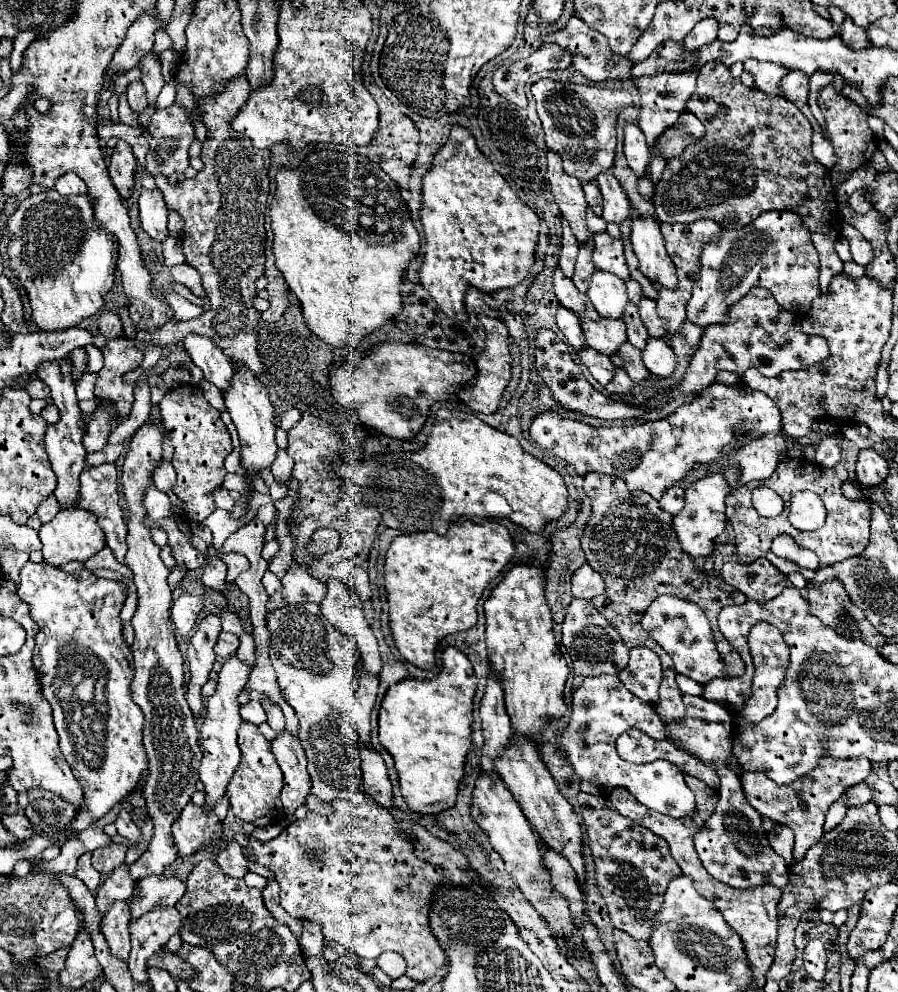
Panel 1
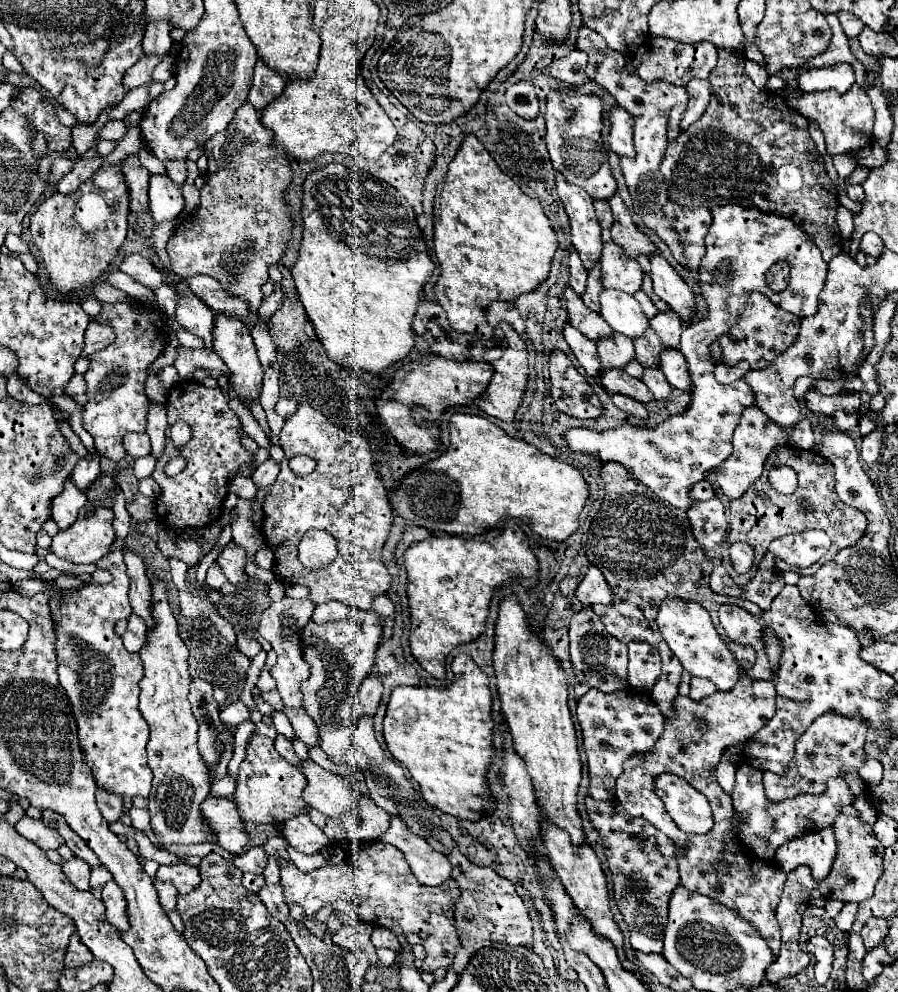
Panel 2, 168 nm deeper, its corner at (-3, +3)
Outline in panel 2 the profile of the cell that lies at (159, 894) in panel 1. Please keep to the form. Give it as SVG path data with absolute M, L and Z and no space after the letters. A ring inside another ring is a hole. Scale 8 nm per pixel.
M188 863L160 865L156 877L162 879L162 881L172 881L180 895L190 893L194 887L200 885L200 871L198 871L198 867L192 867Z

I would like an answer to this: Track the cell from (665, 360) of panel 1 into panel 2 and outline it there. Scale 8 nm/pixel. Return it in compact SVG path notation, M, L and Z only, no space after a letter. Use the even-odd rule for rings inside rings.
M666 349L660 355L660 363L662 363L662 373L666 375L668 383L680 391L690 391L692 389L692 381L690 381L690 373L688 373L688 365L686 359L682 357L680 351L676 349Z

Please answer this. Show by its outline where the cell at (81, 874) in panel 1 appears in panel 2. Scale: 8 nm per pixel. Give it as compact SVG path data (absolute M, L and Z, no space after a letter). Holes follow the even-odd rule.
M74 857L74 859L70 859L70 861L62 861L62 871L64 871L64 875L68 877L68 881L70 881L76 889L80 889L80 891L88 889L90 867L88 867L86 863L78 861L78 857Z

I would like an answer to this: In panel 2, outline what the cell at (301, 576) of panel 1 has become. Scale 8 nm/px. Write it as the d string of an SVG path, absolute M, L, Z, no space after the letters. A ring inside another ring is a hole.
M284 597L282 601L272 603L260 617L258 633L264 639L268 639L272 643L274 651L278 653L278 663L274 665L274 669L270 673L276 679L276 687L278 687L286 707L302 707L300 683L310 677L310 665L308 665L308 661L304 661L304 647L300 641L300 633L302 633L304 625L312 619L312 611L314 611L314 605L310 605L308 599Z

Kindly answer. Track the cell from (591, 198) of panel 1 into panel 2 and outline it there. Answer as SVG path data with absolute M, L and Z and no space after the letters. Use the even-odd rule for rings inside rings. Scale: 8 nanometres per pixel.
M594 201L594 209L596 209L596 219L600 223L602 229L610 229L612 227L612 211L608 201Z

